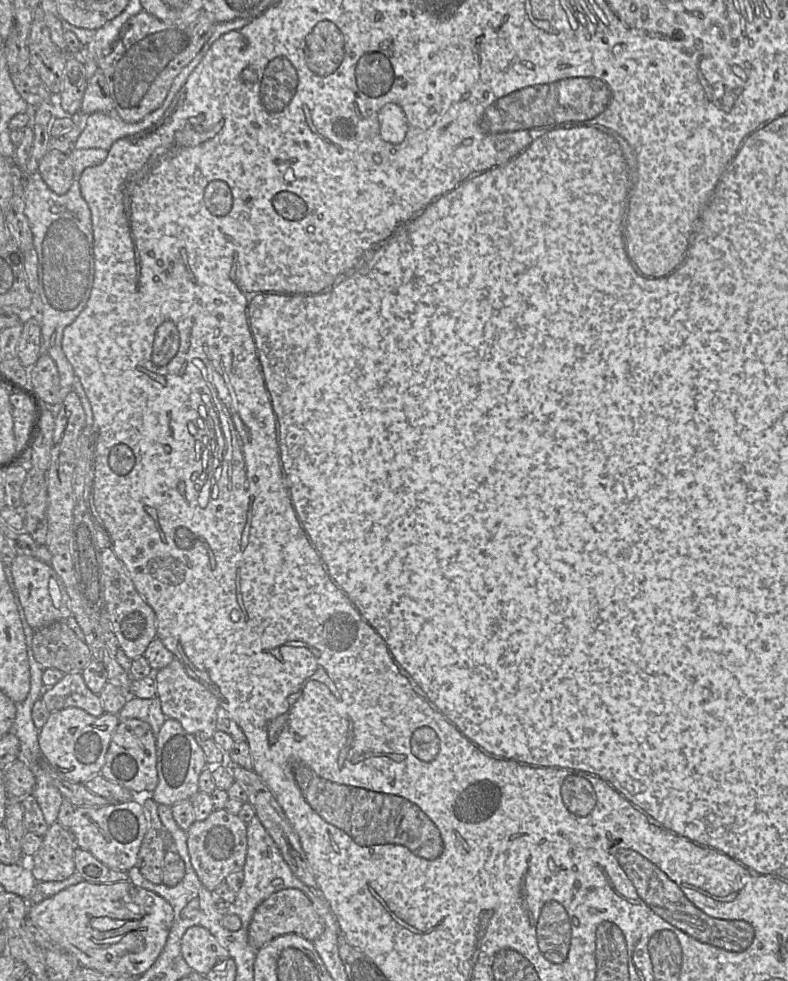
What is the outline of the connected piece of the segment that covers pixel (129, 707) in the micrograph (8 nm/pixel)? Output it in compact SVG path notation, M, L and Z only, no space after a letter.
M130 697L119 711L118 717L121 721L136 718L148 723L155 736L167 719L157 697L149 699Z

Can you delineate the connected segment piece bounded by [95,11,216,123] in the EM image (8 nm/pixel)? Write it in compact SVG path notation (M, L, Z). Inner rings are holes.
M145 11L128 19L108 49L95 49L96 66L97 69L100 69L103 79L106 80L114 113L122 121L134 123L159 109L164 103L174 79L202 50L207 42L207 33L215 24L214 15L209 12L200 12L197 16L186 18L182 22L162 21Z

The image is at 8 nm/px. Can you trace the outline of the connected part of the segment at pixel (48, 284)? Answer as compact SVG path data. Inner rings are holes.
M73 148L66 154L74 169L74 180L65 194L53 192L38 172L25 176L24 189L25 215L32 231L38 265L38 288L31 294L29 311L41 328L41 354L48 354L55 362L62 388L72 387L77 380L61 347L63 332L86 308L95 290L91 211L81 194L79 178L85 168L103 163L108 150Z

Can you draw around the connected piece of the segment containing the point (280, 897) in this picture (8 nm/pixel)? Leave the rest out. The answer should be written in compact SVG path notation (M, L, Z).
M287 888L273 893L256 908L247 931L249 945L259 950L274 938L288 933L313 942L321 935L323 924L307 896L298 889Z

